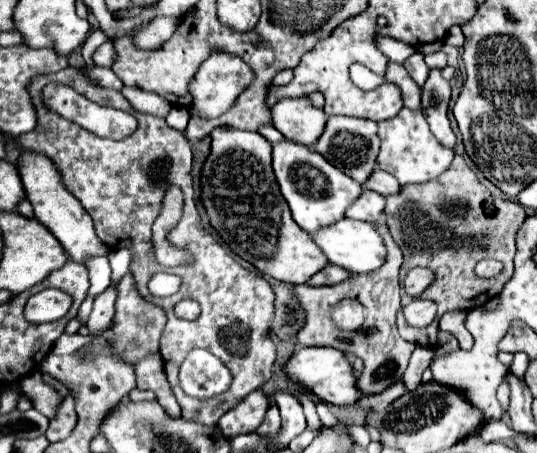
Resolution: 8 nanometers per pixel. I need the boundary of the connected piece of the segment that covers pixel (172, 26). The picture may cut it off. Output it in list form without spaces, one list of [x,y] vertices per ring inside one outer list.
[[[154,18],[134,34],[134,44],[140,50],[158,50],[176,30],[178,18]]]

